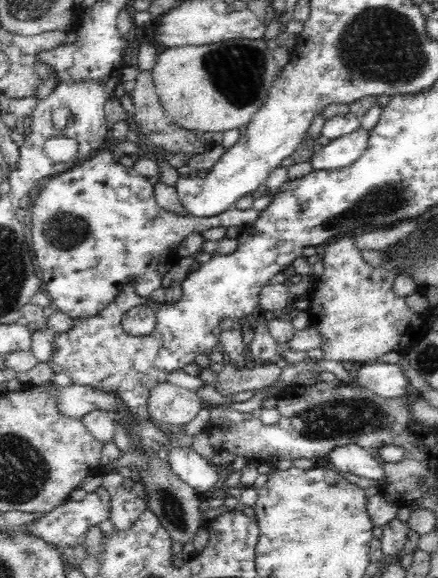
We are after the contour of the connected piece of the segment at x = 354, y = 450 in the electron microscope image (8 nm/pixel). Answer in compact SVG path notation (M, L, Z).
M356 443L334 447L328 453L328 461L334 469L338 469L338 473L354 473L358 477L374 481L382 481L386 477L386 465Z

